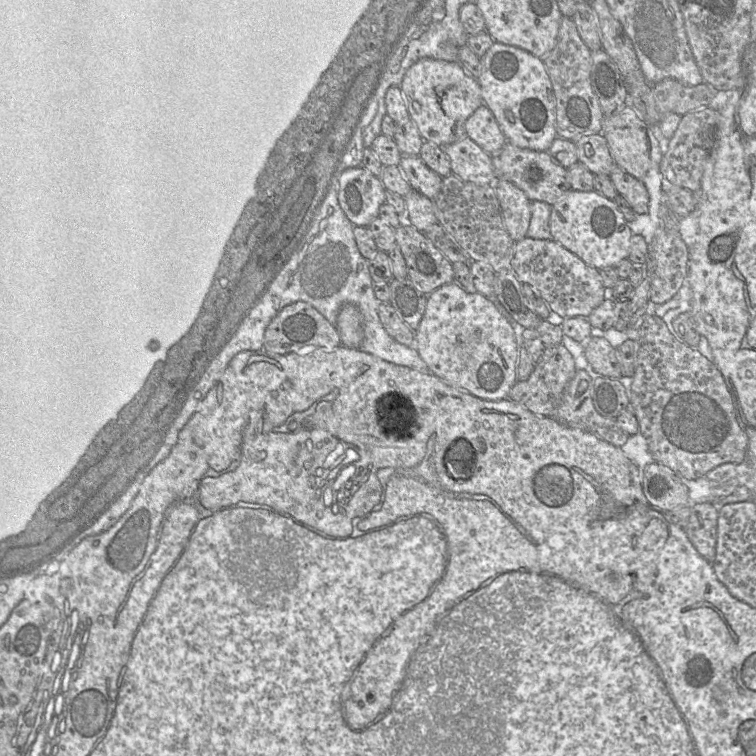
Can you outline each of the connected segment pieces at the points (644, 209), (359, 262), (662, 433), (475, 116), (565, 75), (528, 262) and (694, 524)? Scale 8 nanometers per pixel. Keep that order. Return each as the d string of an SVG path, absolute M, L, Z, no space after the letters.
M614 165L609 177L617 193L624 197L634 213L642 215L649 212L649 193L641 179L617 165Z
M357 127L347 151L333 178L329 193L323 202L309 232L294 252L286 266L265 290L258 301L249 310L236 332L212 361L198 384L190 393L185 406L168 431L158 452L149 464L139 473L132 485L113 502L109 509L94 523L93 529L99 533L105 532L115 525L131 507L145 477L159 463L163 462L178 442L183 427L188 423L191 414L198 410L210 387L222 377L231 360L243 351L263 351L265 330L281 310L295 302L306 302L320 312L331 324L335 325L339 310L345 304L355 305L363 318L363 341L360 350L386 362L408 367L422 373L429 373L428 367L420 357L415 346L408 347L393 339L384 329L379 316L380 302L374 295L374 282L369 272L369 261L364 258L355 241L354 225L348 219L338 202L339 184L342 173L347 168L362 165L364 141L364 128Z
M644 315L636 342L635 372L631 379L624 381L629 408L638 421L639 433L646 439L654 462L669 467L687 480L695 480L722 464L739 465L747 459L748 437L721 372L697 349L679 340L662 318Z
M482 104L465 122L466 135L485 152L495 155L507 142L492 111Z
M562 16L555 47L543 58L555 96L556 134L573 140L592 133L602 133L604 113L592 90L591 50L582 41L574 21Z
M525 237L515 243L511 270L521 283L534 287L551 312L561 318L586 317L604 301L605 287L599 271L553 239Z
M699 503L691 507L691 514L685 532L698 553L713 563L717 544L717 505Z

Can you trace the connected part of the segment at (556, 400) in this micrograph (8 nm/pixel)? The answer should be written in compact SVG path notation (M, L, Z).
M561 342L555 346L547 346L528 379L516 381L507 398L521 404L534 414L555 418L563 392L575 372L574 358Z

